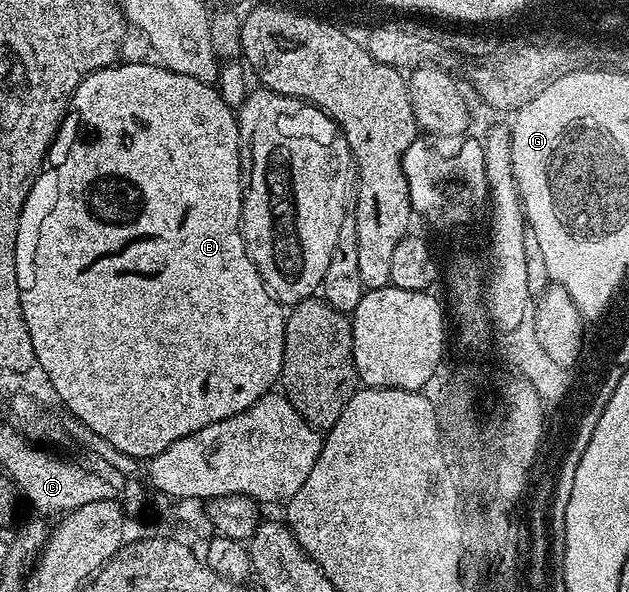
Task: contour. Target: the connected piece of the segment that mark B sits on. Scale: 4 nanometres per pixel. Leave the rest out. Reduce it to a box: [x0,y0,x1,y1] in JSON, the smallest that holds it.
[19,62,287,462]

